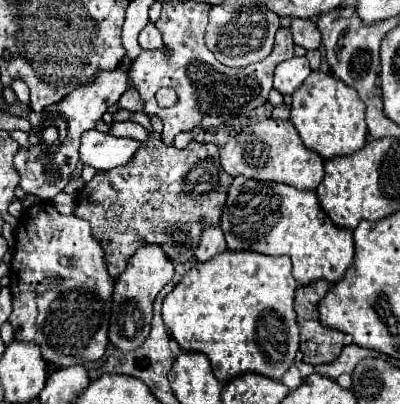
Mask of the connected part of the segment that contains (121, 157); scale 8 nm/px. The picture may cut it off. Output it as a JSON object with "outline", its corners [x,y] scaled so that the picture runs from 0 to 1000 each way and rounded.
{"outline":[[[220,322],[205,337],[200,396],[240,421],[270,421],[320,401],[345,361],[335,342],[290,342],[245,322]]]}

